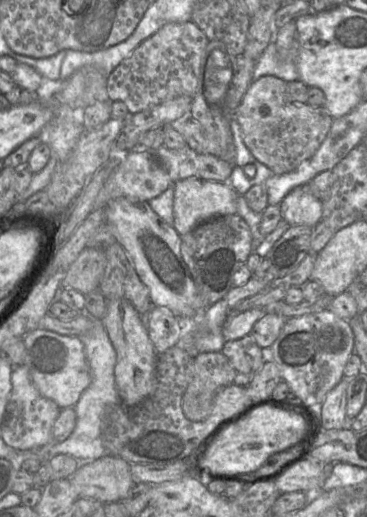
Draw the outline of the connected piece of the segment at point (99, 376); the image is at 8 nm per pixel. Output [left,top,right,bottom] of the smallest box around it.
[31,320,121,462]

